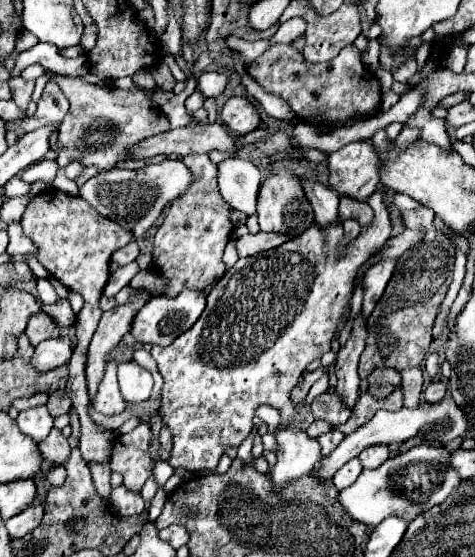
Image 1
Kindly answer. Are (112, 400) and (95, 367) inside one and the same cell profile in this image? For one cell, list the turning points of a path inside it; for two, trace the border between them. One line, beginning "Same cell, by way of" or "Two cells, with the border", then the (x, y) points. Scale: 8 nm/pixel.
Two cells, with the border (92, 399), (95, 397), (95, 394), (97, 393), (98, 385), (100, 384), (102, 377), (104, 377), (107, 362), (111, 358)

